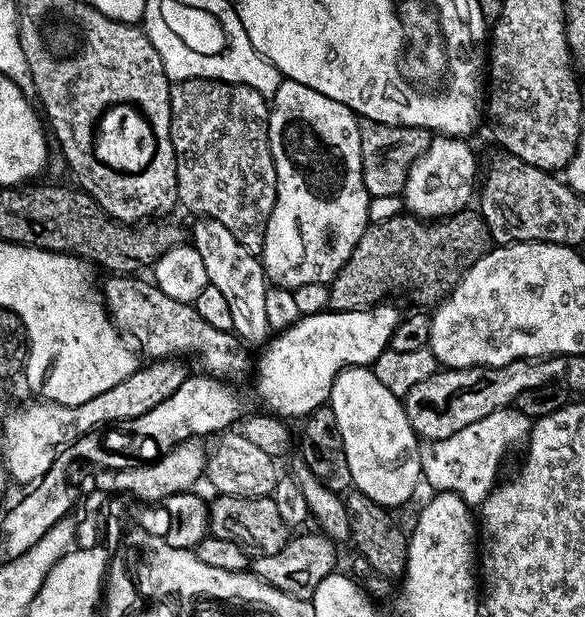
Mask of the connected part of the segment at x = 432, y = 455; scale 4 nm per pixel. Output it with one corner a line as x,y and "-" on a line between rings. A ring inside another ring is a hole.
511,406
493,411
485,418
480,418
477,422
472,422
469,426
464,426
457,433
452,434
451,439
440,439
424,442
419,445
420,464
422,477
425,483
430,484
433,491
456,493
466,504
472,508
479,507
486,500
488,494
497,485
498,468
504,454
512,447
523,447
530,440
530,432
533,428
533,421
530,417
517,408

